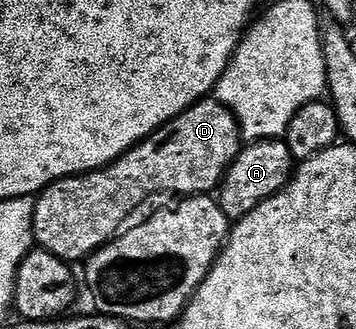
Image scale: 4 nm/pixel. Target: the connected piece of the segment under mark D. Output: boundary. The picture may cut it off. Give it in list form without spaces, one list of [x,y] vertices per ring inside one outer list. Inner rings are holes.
[[[214,98],[202,99],[104,168],[55,180],[49,188],[39,193],[34,206],[35,243],[63,260],[83,262],[114,239],[121,231],[120,223],[147,196],[156,196],[159,192],[181,192],[179,195],[187,198],[215,193],[224,179],[224,171],[232,165],[241,147],[240,127],[232,111]]]

